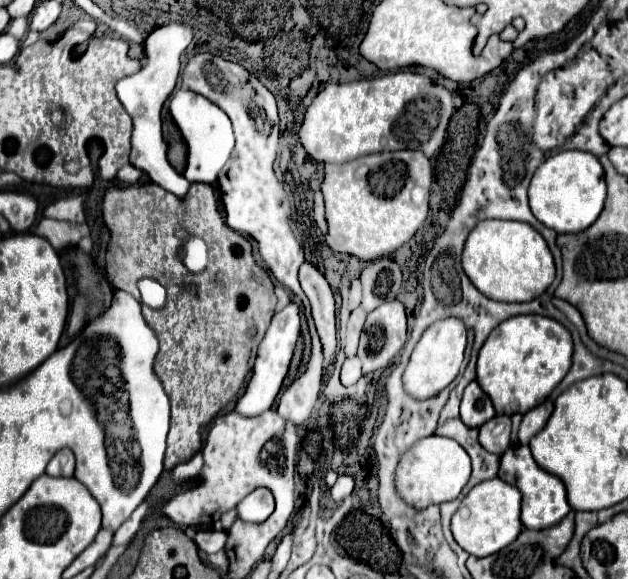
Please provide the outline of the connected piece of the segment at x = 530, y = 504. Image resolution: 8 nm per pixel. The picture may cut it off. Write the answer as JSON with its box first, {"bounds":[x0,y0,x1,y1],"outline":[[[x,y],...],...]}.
{"bounds":[498,447,570,529],"outline":[[[508,447],[500,457],[500,473],[498,477],[502,481],[508,481],[516,485],[522,493],[522,523],[528,529],[548,529],[556,523],[560,523],[566,513],[570,511],[570,505],[566,501],[566,489],[564,483],[556,477],[546,473],[536,465],[532,459],[530,447]]]}

